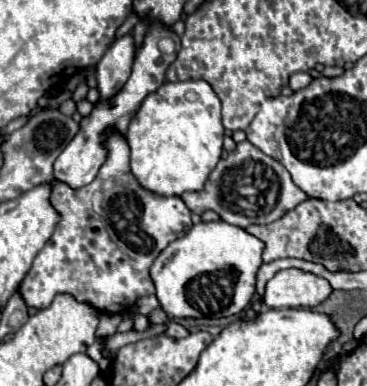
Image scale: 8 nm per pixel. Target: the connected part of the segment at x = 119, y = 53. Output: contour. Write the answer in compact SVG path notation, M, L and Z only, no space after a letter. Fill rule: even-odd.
M130 35L112 43L106 55L96 65L96 81L100 91L100 101L112 99L122 91L122 83L130 77L130 67L134 63L134 41Z

